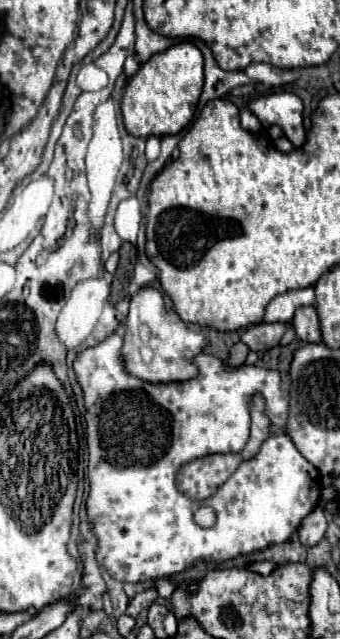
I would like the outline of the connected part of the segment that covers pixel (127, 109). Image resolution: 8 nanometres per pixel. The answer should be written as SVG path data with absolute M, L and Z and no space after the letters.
M193 42L173 44L165 52L151 56L151 60L143 62L137 74L129 78L121 98L121 112L127 132L143 138L181 132L195 114L203 80L203 54Z

